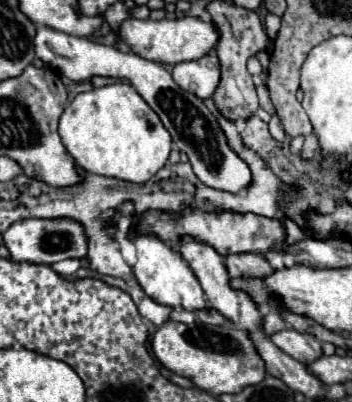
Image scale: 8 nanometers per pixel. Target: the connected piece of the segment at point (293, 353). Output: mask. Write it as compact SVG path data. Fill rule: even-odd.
M281 330L271 336L273 344L279 346L285 354L291 358L303 362L303 360L315 360L315 356L321 356L321 342L313 334L299 334L297 330Z

